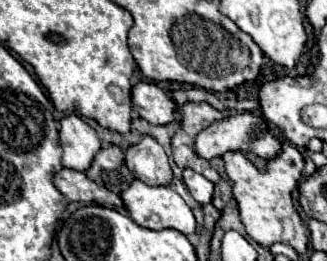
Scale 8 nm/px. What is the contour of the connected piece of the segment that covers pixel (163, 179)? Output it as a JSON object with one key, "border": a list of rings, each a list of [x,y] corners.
{"border":[[[144,135],[140,143],[126,151],[126,167],[146,185],[168,185],[172,181],[168,157],[162,145],[150,135]]]}

